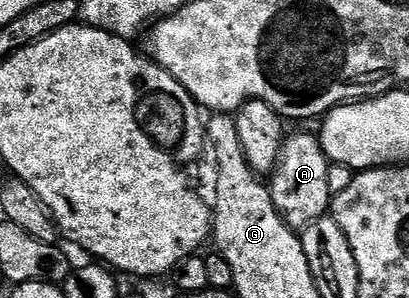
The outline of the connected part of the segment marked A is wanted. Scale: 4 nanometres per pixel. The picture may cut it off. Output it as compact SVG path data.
M294 134L283 141L282 155L278 157L268 185L276 212L296 232L305 230L331 213L332 195L328 188L328 168L331 165L321 141L315 135L313 138L310 134Z

